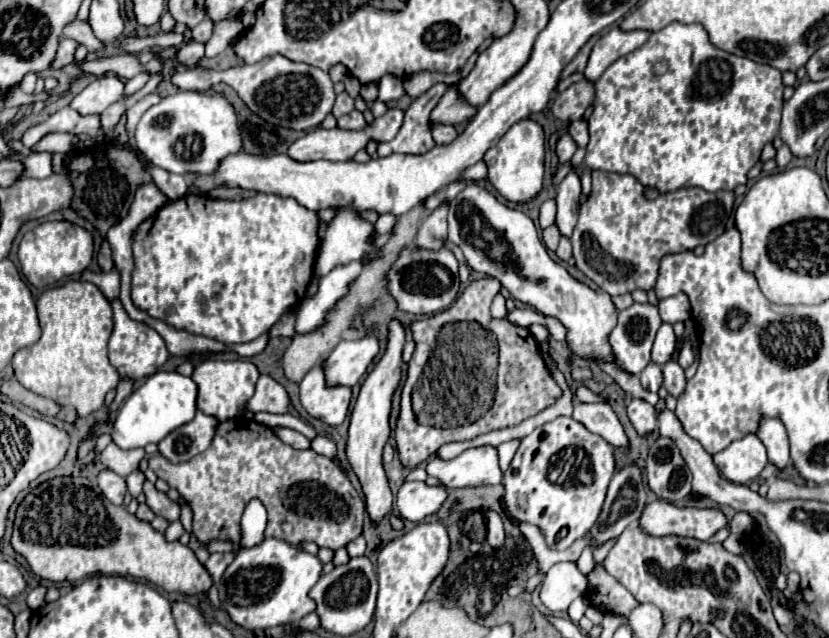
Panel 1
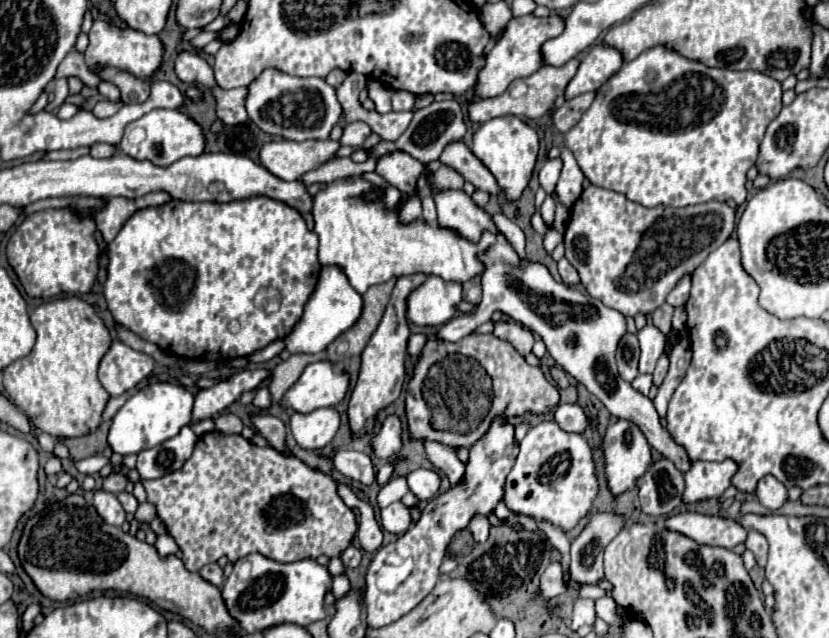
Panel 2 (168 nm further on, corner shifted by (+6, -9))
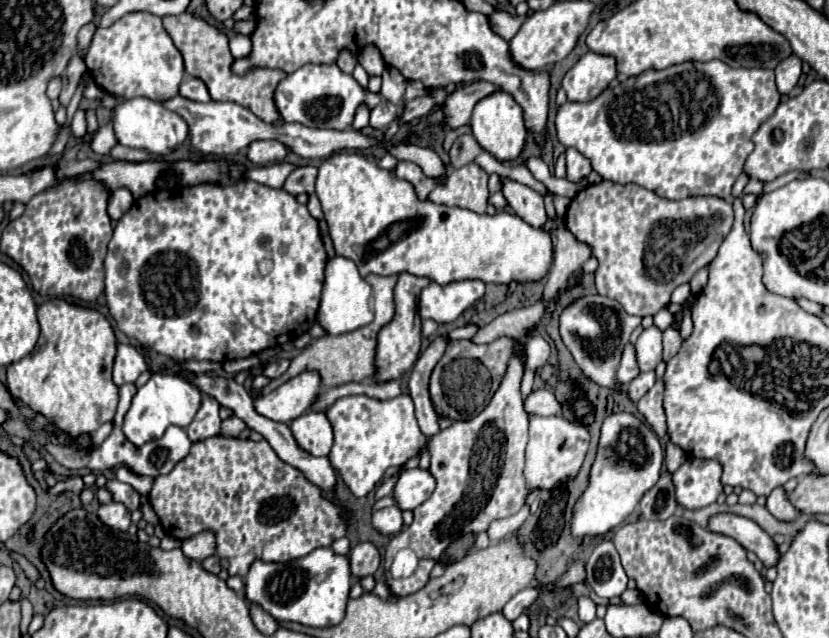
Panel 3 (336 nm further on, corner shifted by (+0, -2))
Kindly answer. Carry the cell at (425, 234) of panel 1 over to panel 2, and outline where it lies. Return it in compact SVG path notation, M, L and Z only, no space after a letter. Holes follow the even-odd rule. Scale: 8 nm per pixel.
M414 273L408 277L400 277L396 281L396 287L392 291L392 299L386 307L386 313L370 337L366 349L362 351L362 367L360 367L360 377L358 383L350 395L348 403L348 419L350 419L350 429L354 437L366 435L366 425L378 417L380 411L384 411L388 405L392 405L404 385L404 357L406 357L406 343L410 337L408 329L408 319L406 319L406 297L412 289L422 285L426 279L424 273Z

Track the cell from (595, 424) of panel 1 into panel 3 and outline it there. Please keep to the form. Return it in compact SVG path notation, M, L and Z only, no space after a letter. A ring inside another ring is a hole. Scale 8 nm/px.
M534 390L524 400L524 410L528 414L536 414L536 416L556 416L556 414L560 414L560 408L562 408L562 404L554 398L554 394L550 390Z

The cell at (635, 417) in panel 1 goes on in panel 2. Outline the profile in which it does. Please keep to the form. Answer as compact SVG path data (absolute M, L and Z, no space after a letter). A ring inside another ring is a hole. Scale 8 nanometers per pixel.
M618 419L614 425L608 427L606 437L604 437L604 455L606 455L606 477L612 495L620 495L626 489L632 489L636 481L644 475L648 465L652 463L650 455L650 445L644 437L644 433L634 425L632 421Z

